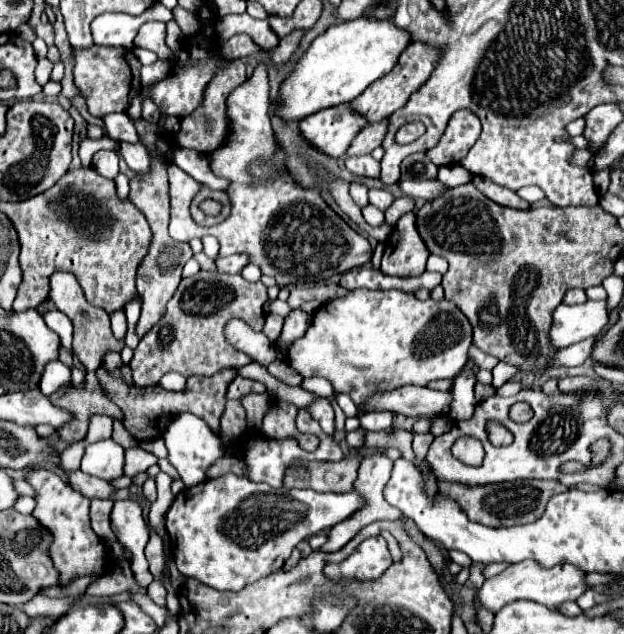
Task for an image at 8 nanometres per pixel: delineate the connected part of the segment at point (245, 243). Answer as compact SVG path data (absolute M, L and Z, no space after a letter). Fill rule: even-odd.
M260 62L250 78L236 86L230 96L226 98L226 114L230 114L230 142L222 146L222 150L214 150L214 154L208 156L210 170L214 176L222 176L230 180L228 186L228 198L230 198L230 216L214 226L202 226L194 222L190 214L190 204L198 190L202 188L200 182L196 182L192 176L188 176L184 170L180 170L174 162L168 162L168 178L170 178L170 226L168 232L174 240L190 242L192 238L204 238L206 234L216 236L220 242L220 256L230 254L248 254L250 262L260 266L262 274L274 276L278 286L286 284L306 284L306 282L318 282L326 280L334 274L342 274L346 270L352 270L356 266L368 264L372 258L372 246L370 242L360 236L356 230L352 230L322 198L320 186L302 186L298 184L288 172L278 172L274 178L256 178L250 174L248 166L252 162L270 162L272 156L278 152L278 140L274 138L274 130L270 126L270 96L268 96L268 66L266 62Z

